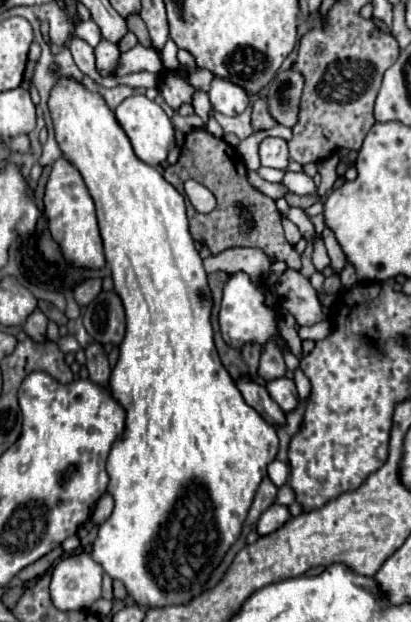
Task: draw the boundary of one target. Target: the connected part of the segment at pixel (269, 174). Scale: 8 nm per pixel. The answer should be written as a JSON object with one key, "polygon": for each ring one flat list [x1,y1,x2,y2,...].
{"polygon":[[262,166,258,170,258,173,263,179,273,183,282,182,283,177,285,175,285,171,268,168,268,167,263,167,263,174,262,174]]}

